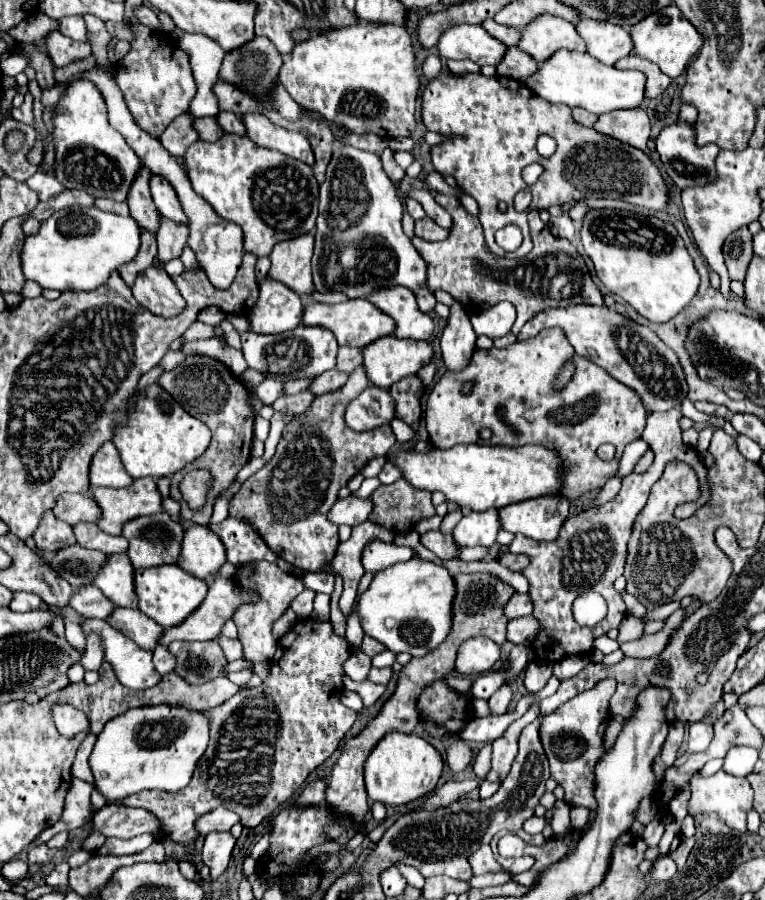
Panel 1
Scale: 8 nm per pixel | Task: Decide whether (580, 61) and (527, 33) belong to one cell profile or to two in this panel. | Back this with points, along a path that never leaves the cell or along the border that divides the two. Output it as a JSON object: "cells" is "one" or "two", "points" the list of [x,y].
{"cells":"two","points":[[539,64],[546,63],[546,60],[548,60],[548,58],[551,58],[557,51],[563,49],[576,52],[587,51]]}

